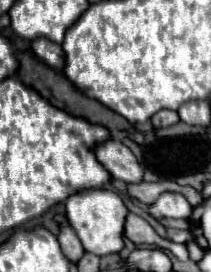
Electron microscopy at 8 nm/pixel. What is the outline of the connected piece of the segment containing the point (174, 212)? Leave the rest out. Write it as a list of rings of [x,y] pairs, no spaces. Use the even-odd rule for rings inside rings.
[[[164,192],[156,204],[150,206],[150,214],[154,218],[190,218],[192,206],[186,196],[180,192]]]

